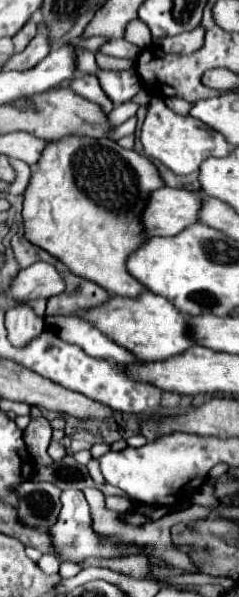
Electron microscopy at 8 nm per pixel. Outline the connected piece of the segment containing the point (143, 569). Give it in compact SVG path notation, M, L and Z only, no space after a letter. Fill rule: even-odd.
M128 555L128 557L120 557L120 559L84 559L82 563L78 563L80 569L86 567L106 567L124 575L130 575L134 579L146 579L150 575L150 561L144 555Z

